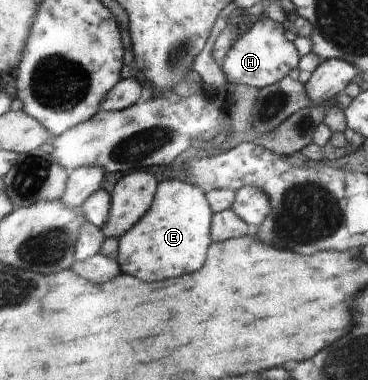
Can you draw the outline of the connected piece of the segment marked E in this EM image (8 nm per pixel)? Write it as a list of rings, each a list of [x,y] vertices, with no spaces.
[[[175,178],[161,181],[156,187],[153,203],[148,212],[118,239],[116,261],[121,271],[129,273],[141,281],[161,281],[161,279],[171,279],[171,277],[179,277],[183,273],[197,271],[205,263],[207,249],[212,242],[210,227],[214,213],[204,192],[193,183],[189,183],[189,181],[185,183],[185,181]]]

